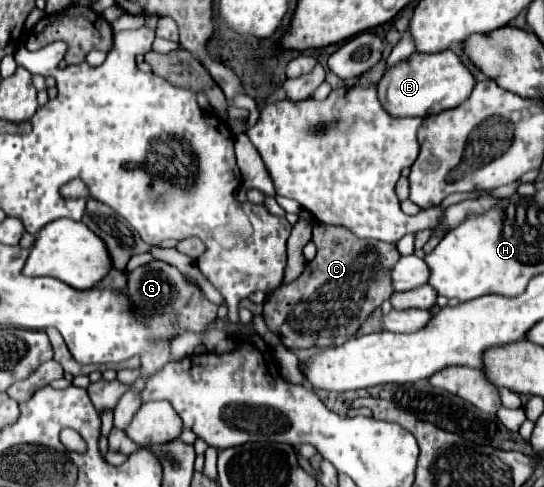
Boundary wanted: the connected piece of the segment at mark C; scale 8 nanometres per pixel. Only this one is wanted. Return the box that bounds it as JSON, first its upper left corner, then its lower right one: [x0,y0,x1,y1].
[264,223,398,349]

